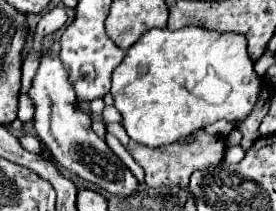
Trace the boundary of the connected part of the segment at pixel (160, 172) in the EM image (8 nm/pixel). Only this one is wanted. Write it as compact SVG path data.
M94 121L92 123L92 129L100 135L100 138L105 138L107 129L108 133L112 133L114 137L118 137L120 139L120 143L128 149L128 153L134 157L134 161L136 161L142 169L144 169L144 173L146 173L146 185L148 187L162 187L162 185L178 185L178 187L186 187L188 185L188 179L190 179L190 175L194 173L194 171L198 171L198 169L206 169L208 165L218 165L222 159L224 159L224 153L226 153L226 137L224 135L210 135L210 133L206 133L204 129L198 129L196 133L194 133L194 141L192 143L188 143L188 145L176 145L176 143L172 143L172 145L166 145L166 147L158 147L158 149L150 149L150 147L146 147L146 145L142 145L136 143L136 141L132 141L128 135L126 135L126 131L124 131L124 127L120 125L120 123L102 123L102 121Z

